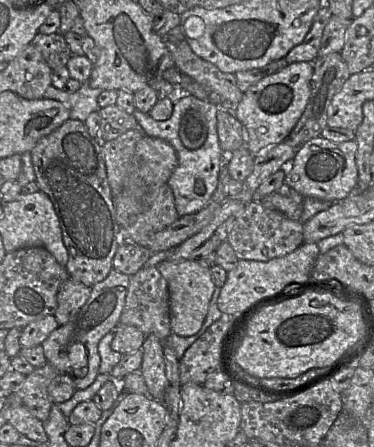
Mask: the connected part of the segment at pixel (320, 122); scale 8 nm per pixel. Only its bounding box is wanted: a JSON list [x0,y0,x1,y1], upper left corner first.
[287,52,351,147]

